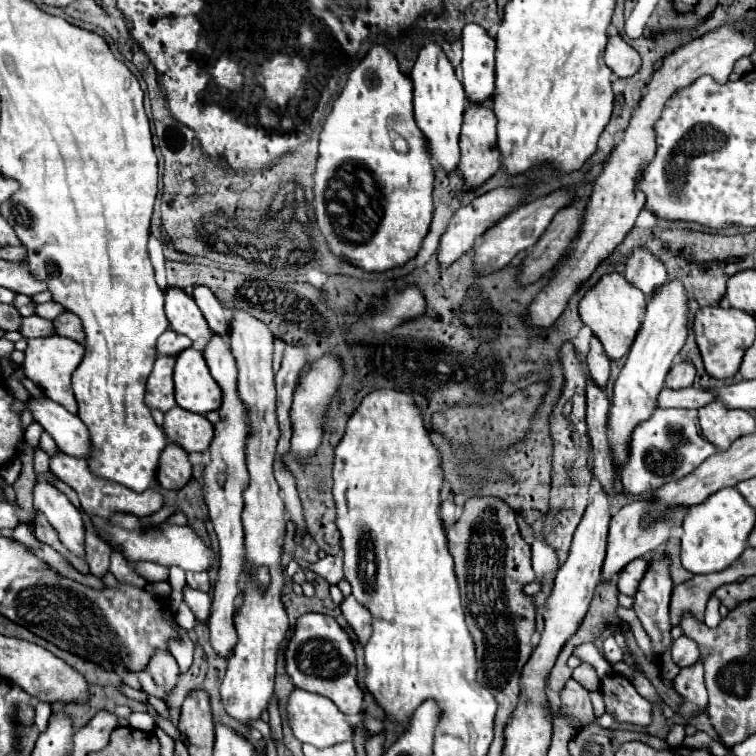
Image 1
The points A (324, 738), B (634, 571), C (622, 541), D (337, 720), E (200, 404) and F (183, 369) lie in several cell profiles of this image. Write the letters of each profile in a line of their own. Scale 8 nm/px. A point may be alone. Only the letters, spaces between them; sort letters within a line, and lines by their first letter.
A D
B
C
E F

